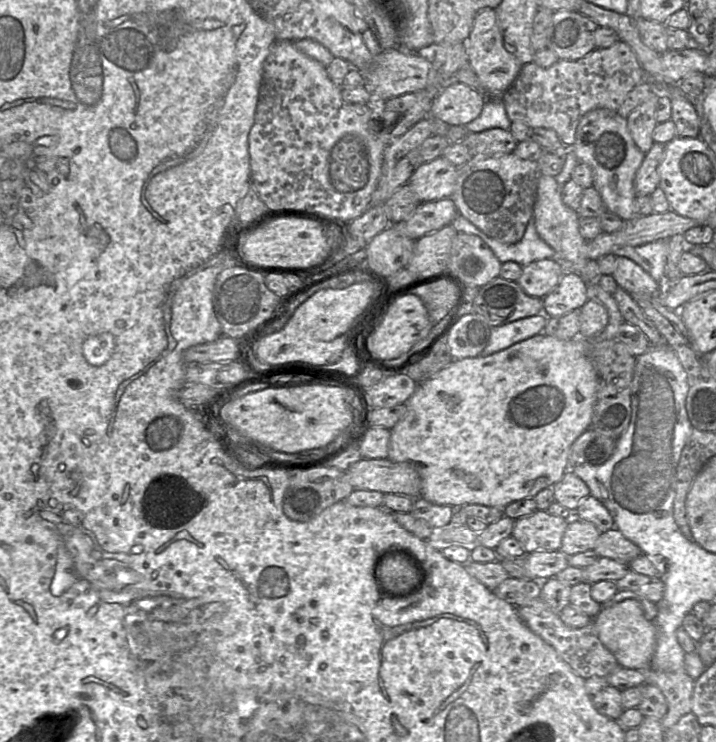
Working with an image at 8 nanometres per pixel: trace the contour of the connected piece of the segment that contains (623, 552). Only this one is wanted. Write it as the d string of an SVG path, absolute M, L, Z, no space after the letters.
M616 528L601 533L593 550L600 558L609 558L624 564L629 564L643 554L637 545Z

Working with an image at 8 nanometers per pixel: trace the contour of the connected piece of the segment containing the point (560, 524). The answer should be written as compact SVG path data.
M536 510L514 522L512 536L519 541L526 554L536 551L557 551L568 520L550 514L547 510Z

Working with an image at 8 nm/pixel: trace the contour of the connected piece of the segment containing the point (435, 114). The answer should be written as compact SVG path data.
M461 82L442 88L433 100L430 116L449 126L463 125L476 119L486 102L486 95Z

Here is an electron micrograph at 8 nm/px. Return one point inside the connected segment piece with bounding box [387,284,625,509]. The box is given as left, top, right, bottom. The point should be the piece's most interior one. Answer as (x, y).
(492, 430)

